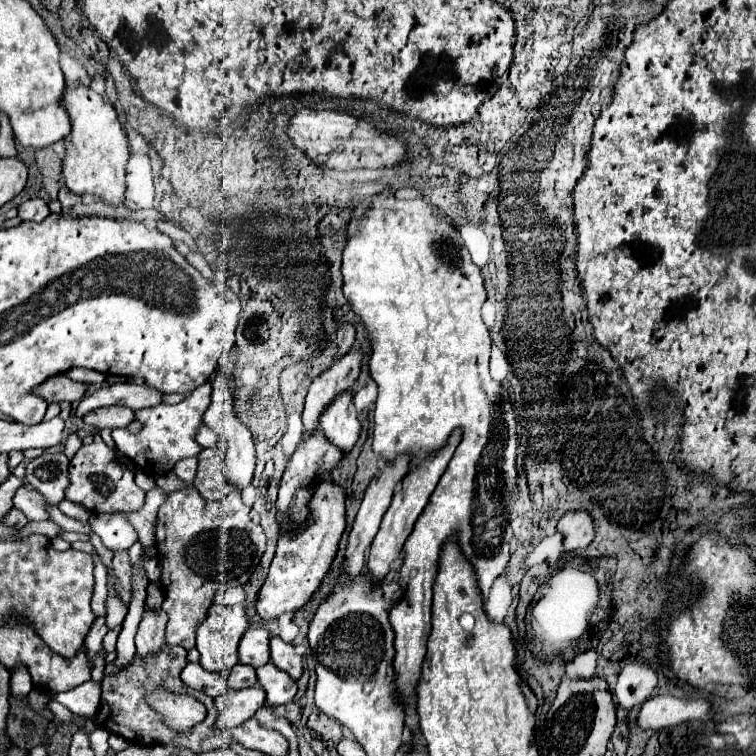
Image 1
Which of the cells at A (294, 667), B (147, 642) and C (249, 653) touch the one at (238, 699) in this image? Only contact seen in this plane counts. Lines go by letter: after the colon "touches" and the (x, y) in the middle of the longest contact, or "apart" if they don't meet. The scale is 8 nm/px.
A: apart
B: apart
C: apart

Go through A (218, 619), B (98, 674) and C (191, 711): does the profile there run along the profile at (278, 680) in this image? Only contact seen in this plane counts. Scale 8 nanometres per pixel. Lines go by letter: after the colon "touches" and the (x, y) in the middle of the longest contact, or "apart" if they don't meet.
A: apart
B: apart
C: apart

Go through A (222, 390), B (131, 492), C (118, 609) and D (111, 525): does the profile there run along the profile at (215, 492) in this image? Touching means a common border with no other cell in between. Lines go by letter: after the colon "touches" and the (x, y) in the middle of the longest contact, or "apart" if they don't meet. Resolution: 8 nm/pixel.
A: touches (224, 465)
B: apart
C: apart
D: apart

